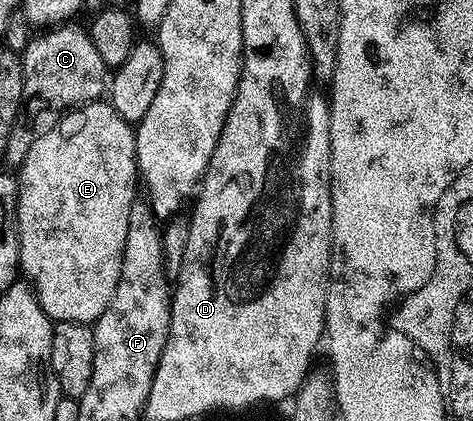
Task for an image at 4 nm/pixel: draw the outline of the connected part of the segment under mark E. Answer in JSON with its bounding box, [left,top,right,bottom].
[16,100,138,323]

